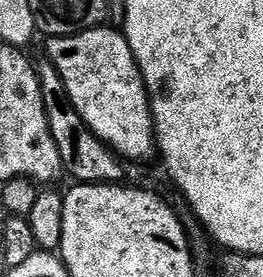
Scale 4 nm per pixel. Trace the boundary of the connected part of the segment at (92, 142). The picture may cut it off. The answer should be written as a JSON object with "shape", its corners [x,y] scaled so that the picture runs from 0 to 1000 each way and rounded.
{"shape":[[[171,217],[141,238],[148,274],[148,318],[163,332],[163,375],[179,390],[186,458],[194,484],[209,491],[209,527],[224,534],[232,596],[251,632],[278,639],[274,653],[293,664],[335,664],[342,671],[441,671],[471,661],[479,588],[437,552],[418,527],[300,419],[285,375],[270,375],[270,347],[255,347],[255,303],[240,303],[240,274],[205,245],[202,227]]]}

